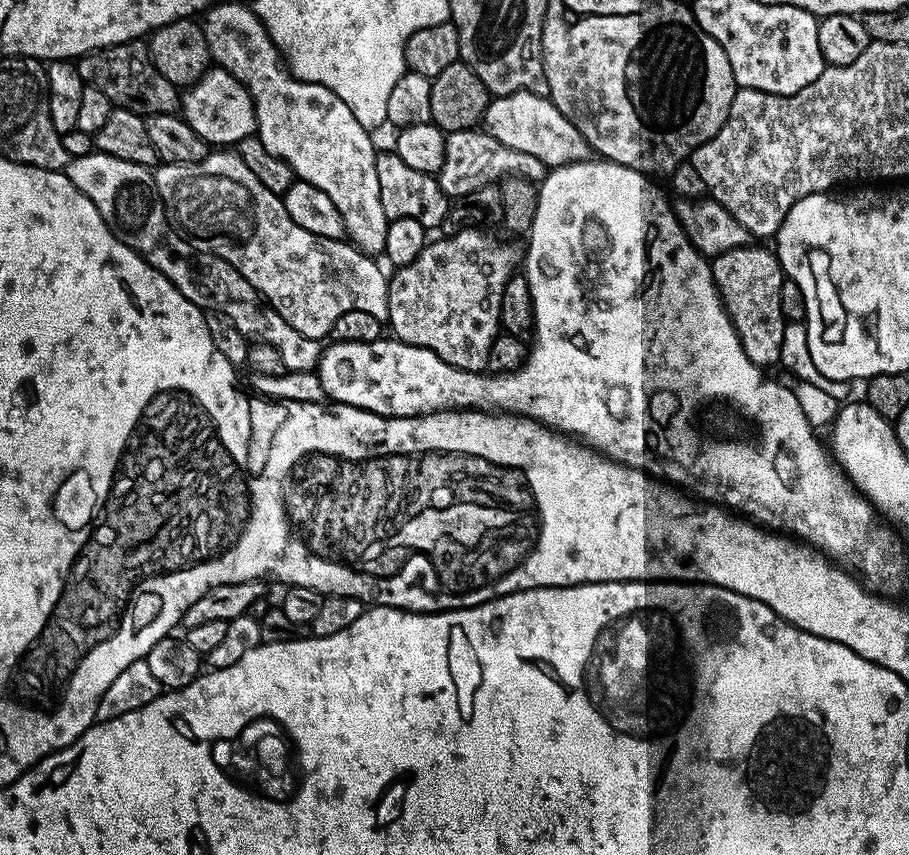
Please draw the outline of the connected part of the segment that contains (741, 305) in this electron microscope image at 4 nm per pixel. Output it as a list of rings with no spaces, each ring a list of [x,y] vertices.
[[[752,247],[726,250],[711,257],[712,277],[720,291],[724,308],[746,350],[746,358],[761,366],[776,366],[780,364],[782,334],[786,323],[782,314],[782,282],[786,277],[784,268],[771,247]]]

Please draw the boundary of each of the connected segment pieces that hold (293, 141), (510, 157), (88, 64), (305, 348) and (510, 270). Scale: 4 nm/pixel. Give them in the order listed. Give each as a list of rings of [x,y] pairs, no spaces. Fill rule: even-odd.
[[[217,2],[203,13],[202,27],[208,43],[209,57],[219,67],[234,74],[234,78],[238,78],[238,82],[248,88],[250,98],[256,104],[255,135],[260,137],[262,146],[266,146],[270,154],[285,160],[292,167],[293,177],[310,182],[310,186],[318,186],[318,190],[322,190],[322,194],[326,194],[330,202],[338,206],[338,214],[342,214],[347,239],[367,256],[379,257],[386,246],[389,221],[386,218],[386,210],[382,210],[382,194],[378,194],[378,148],[372,145],[373,133],[364,128],[358,118],[354,118],[350,106],[346,106],[346,102],[342,102],[342,98],[338,98],[334,90],[326,90],[326,86],[318,86],[314,82],[297,80],[288,71],[266,26],[247,3]]]
[[[467,128],[447,133],[446,158],[440,167],[438,179],[449,198],[463,198],[474,190],[499,185],[508,177],[539,182],[549,171],[547,164],[538,162],[538,158],[533,158],[531,154],[522,154],[522,150],[510,150],[510,146],[502,146],[502,142],[498,142],[488,132]]]
[[[143,39],[131,40],[81,56],[76,69],[87,87],[102,90],[102,94],[106,94],[106,98],[110,98],[117,108],[138,112],[145,118],[167,112],[175,113],[179,109],[182,96],[177,85],[162,78]]]
[[[93,150],[85,156],[71,157],[66,171],[70,182],[74,182],[74,186],[78,186],[78,190],[82,190],[82,194],[86,194],[86,198],[90,198],[94,202],[94,206],[98,206],[98,214],[102,214],[106,226],[110,226],[113,234],[123,244],[133,248],[147,264],[154,266],[154,270],[158,270],[166,278],[170,278],[170,282],[174,282],[174,286],[178,286],[178,290],[182,290],[182,294],[186,294],[186,298],[190,298],[190,302],[194,302],[194,306],[203,308],[208,314],[217,312],[218,315],[225,316],[242,335],[249,336],[249,341],[267,344],[275,348],[282,354],[282,362],[287,371],[317,371],[322,351],[321,341],[311,340],[298,334],[298,330],[294,330],[294,326],[290,326],[286,322],[286,318],[282,318],[282,314],[275,312],[260,297],[260,292],[254,290],[254,286],[250,286],[250,282],[246,282],[246,278],[242,278],[242,274],[238,274],[238,270],[234,270],[234,266],[230,266],[230,262],[226,262],[211,250],[196,252],[197,245],[191,239],[181,235],[174,227],[168,209],[165,208],[164,201],[160,199],[160,194],[156,191],[156,177],[149,165],[130,162],[126,158],[114,158],[105,152]]]
[[[463,228],[461,232],[441,235],[441,240],[433,239],[424,245],[422,254],[418,254],[418,258],[414,258],[414,262],[410,262],[406,266],[396,268],[391,273],[388,281],[388,318],[387,327],[392,327],[391,335],[397,340],[406,342],[410,346],[422,346],[426,350],[434,350],[434,354],[438,354],[438,358],[442,358],[442,362],[450,362],[450,366],[458,366],[467,372],[484,372],[488,368],[488,359],[490,358],[490,350],[494,346],[496,337],[501,335],[500,327],[500,307],[502,306],[502,296],[508,285],[508,280],[517,271],[518,265],[521,263],[522,256],[512,244],[503,244],[500,240],[495,240],[492,236],[487,236],[487,231],[479,228]]]

